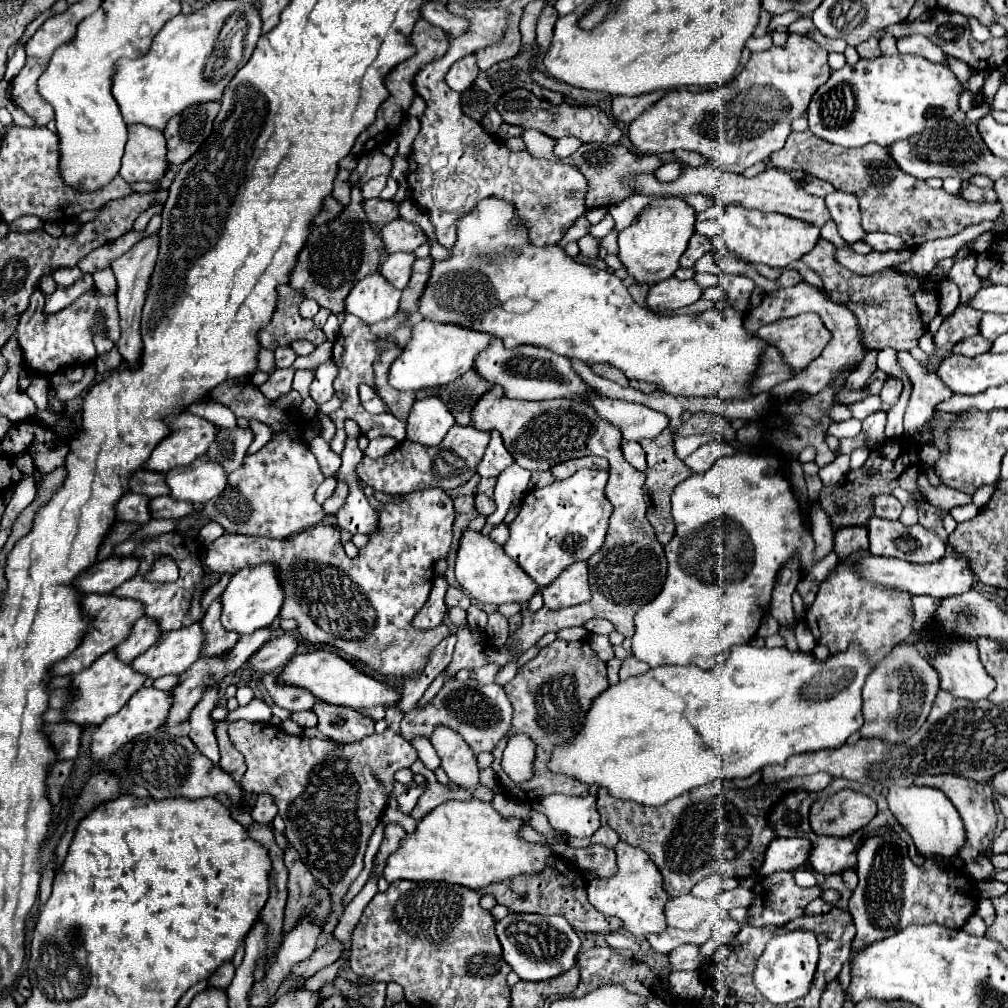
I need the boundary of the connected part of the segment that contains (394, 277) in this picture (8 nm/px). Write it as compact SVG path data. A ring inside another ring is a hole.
M396 252L396 254L390 254L384 262L382 262L382 268L380 272L384 274L384 278L398 290L404 290L408 280L410 280L410 268L414 264L416 256L414 254L408 254L408 252Z

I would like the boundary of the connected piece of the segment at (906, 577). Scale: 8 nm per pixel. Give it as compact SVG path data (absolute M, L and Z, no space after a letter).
M956 550L950 556L936 560L934 564L910 564L910 562L898 560L898 558L868 556L868 558L862 558L862 562L858 564L858 570L864 578L868 578L872 582L880 582L880 584L890 586L890 588L900 588L900 590L906 590L914 596L928 594L934 598L942 598L942 596L950 596L950 594L962 594L962 592L972 588L972 578L974 578L970 562L966 560L966 556L962 558L962 554L958 554Z

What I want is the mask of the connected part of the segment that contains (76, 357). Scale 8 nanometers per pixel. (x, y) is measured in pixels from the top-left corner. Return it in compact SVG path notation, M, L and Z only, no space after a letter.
M92 286L76 302L72 302L70 306L62 308L56 314L44 312L44 298L46 298L46 294L40 288L36 288L34 294L30 296L30 304L28 304L26 312L22 314L22 318L16 326L16 338L18 338L18 344L22 348L22 354L24 354L24 360L30 368L30 372L50 376L62 368L82 366L82 364L94 360L96 352L94 352L92 336L90 336L90 326L92 326L96 310L106 312L108 338L112 342L118 342L118 338L120 338L120 316L118 316L118 308L116 308L116 294L106 296L106 294L98 292L96 286Z

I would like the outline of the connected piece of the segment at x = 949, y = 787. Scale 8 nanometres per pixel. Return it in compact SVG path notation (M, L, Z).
M938 774L938 776L918 776L914 780L916 786L930 786L930 788L938 788L942 790L952 804L956 806L956 810L960 812L964 826L966 826L966 844L960 850L960 858L968 864L970 860L974 860L976 856L982 856L986 852L986 848L990 846L990 842L994 840L994 830L996 830L996 810L992 804L992 788L988 784L982 782L974 782L974 780L966 780L962 776L954 776L954 774Z

